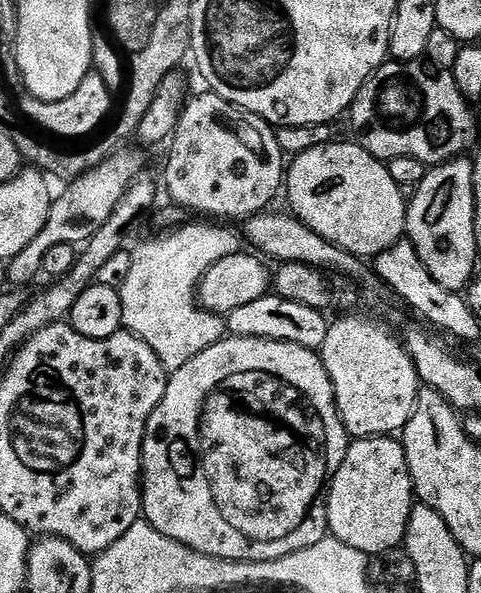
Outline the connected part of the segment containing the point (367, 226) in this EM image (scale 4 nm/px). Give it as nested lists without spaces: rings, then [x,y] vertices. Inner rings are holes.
[[[330,142],[315,146],[306,152],[292,157],[283,181],[284,191],[289,191],[289,204],[292,215],[301,220],[315,234],[327,238],[335,246],[362,258],[372,258],[387,250],[406,235],[405,214],[407,211],[406,193],[391,178],[388,167],[382,161],[362,148],[360,143],[337,144]]]

